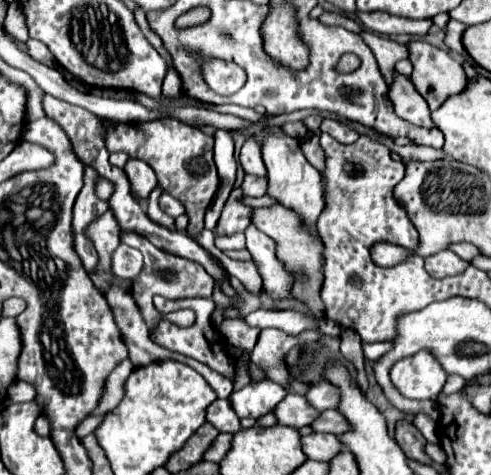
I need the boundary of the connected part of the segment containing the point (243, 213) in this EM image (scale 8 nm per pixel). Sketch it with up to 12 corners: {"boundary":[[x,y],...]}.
{"boundary":[[234,188],[218,220],[216,234],[246,230],[252,208],[242,188]]}

